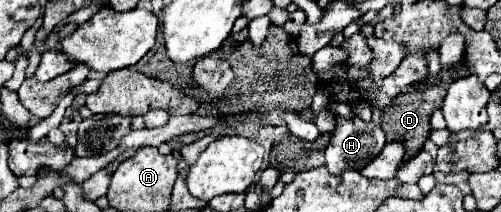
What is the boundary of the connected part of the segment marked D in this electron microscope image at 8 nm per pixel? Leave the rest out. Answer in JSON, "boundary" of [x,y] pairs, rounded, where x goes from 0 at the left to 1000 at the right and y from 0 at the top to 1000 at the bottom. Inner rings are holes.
{"boundary":[[[926,278],[910,307],[910,316],[882,316],[878,354],[866,363],[866,354],[854,354],[846,382],[834,382],[818,410],[810,410],[802,439],[794,439],[782,486],[774,505],[762,514],[762,608],[770,627],[770,665],[794,665],[806,684],[806,769],[822,741],[830,741],[842,693],[846,693],[846,665],[854,656],[862,599],[858,599],[858,552],[870,514],[882,505],[882,476],[886,476],[886,448],[890,448],[890,420],[902,382],[918,373],[934,354],[934,325],[930,325],[930,297]]]}

